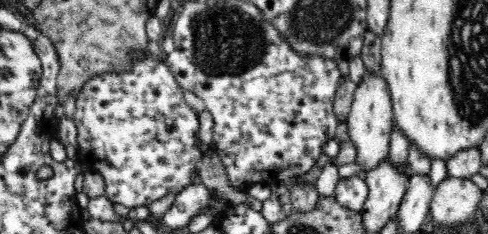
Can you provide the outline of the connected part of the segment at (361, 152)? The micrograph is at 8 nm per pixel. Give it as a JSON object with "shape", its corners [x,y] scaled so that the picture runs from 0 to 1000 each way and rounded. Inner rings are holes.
{"shape":[[[748,308],[742,346],[725,385],[721,449],[711,491],[715,594],[725,607],[725,692],[744,705],[756,735],[773,718],[787,684],[795,684],[799,568],[803,568],[803,436],[799,393],[791,376],[791,342],[783,342],[781,308]]]}

